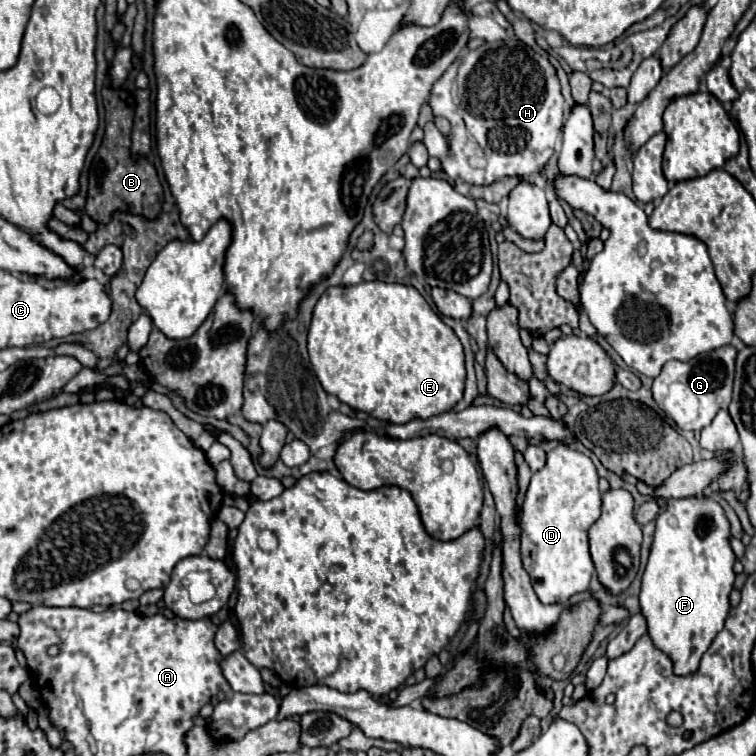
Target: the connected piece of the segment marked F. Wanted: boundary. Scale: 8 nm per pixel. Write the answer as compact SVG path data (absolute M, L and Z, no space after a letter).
M709 494L689 496L667 502L665 512L657 516L657 528L653 536L653 546L649 554L647 568L643 572L641 584L641 614L647 620L647 632L653 644L669 654L675 664L675 674L687 676L693 674L699 666L701 656L711 646L713 638L723 630L727 612L729 612L729 594L735 582L735 564L737 556L731 548L731 524L725 516L725 510Z

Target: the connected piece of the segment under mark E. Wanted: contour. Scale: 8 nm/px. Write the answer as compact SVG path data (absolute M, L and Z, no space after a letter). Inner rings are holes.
M361 282L355 286L327 288L315 306L307 348L315 376L327 394L383 422L407 424L415 418L427 420L453 410L463 398L467 376L463 346L455 332L431 310L427 300L413 286Z

